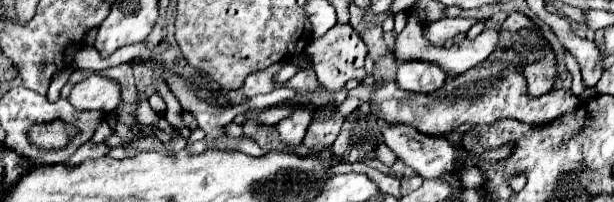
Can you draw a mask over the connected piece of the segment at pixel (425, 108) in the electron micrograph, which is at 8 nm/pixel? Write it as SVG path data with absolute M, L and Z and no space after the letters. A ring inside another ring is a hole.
M484 59L476 67L460 73L432 93L412 93L400 89L396 83L382 83L372 93L372 103L378 115L388 123L406 123L426 135L444 135L454 131L462 123L490 125L496 119L518 119L528 125L548 123L564 113L572 113L580 105L580 99L568 89L554 89L542 97L530 97L522 71L508 61Z

